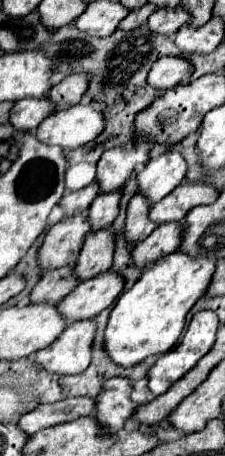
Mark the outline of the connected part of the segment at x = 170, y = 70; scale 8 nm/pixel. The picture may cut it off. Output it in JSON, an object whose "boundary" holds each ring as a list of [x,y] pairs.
{"boundary":[[[162,57],[152,65],[148,83],[158,91],[166,91],[170,87],[176,87],[182,79],[190,79],[192,71],[194,67],[182,57]]]}

